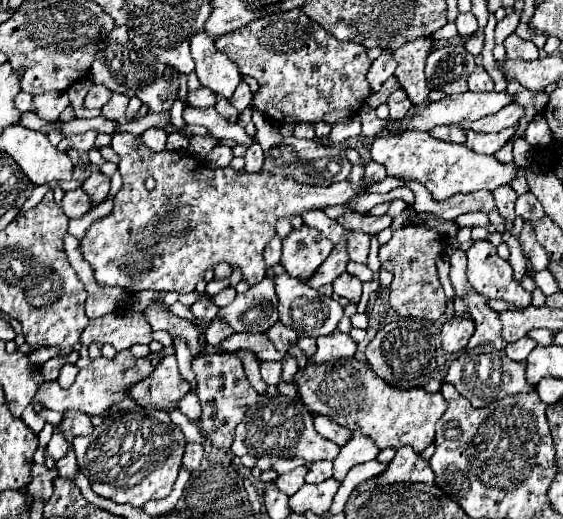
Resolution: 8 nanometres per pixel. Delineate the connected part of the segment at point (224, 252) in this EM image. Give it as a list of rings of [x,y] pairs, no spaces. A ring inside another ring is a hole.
[[[131,133],[113,135],[111,149],[119,153],[119,171],[123,185],[115,195],[115,207],[111,215],[97,219],[81,239],[81,253],[85,261],[93,267],[95,279],[101,285],[123,287],[129,293],[143,289],[191,293],[197,281],[203,279],[207,267],[215,267],[219,261],[227,261],[233,269],[241,267],[243,279],[255,285],[267,277],[263,267],[263,249],[275,235],[275,223],[281,217],[301,215],[307,209],[323,209],[327,205],[347,205],[351,197],[367,191],[367,181],[361,179],[359,187],[353,187],[349,179],[333,183],[329,187],[315,187],[299,183],[291,177],[271,175],[267,171],[247,173],[235,171],[233,167],[209,169],[201,159],[193,157],[189,151],[161,151],[153,153],[145,145],[135,145],[137,137]],[[147,177],[155,179],[155,187],[149,191],[145,187]]]

